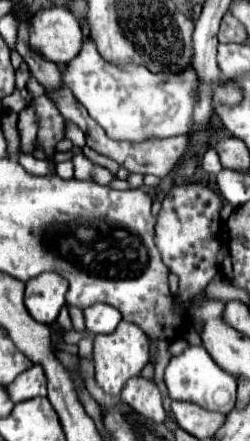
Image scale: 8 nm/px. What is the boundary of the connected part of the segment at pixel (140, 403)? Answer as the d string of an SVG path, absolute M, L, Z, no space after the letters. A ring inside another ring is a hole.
M140 375L130 377L122 389L122 401L128 403L140 415L154 419L156 423L166 421L166 411L162 407L160 391L150 379L144 379Z

